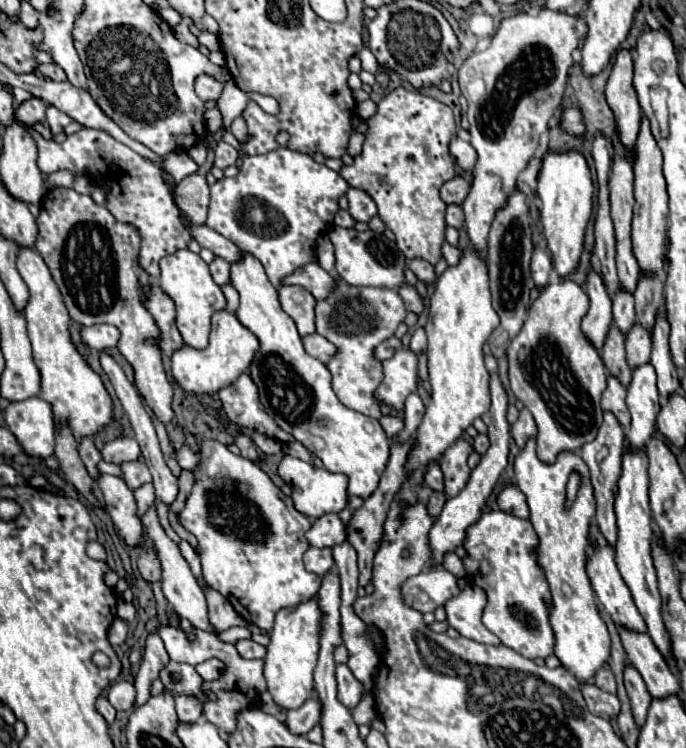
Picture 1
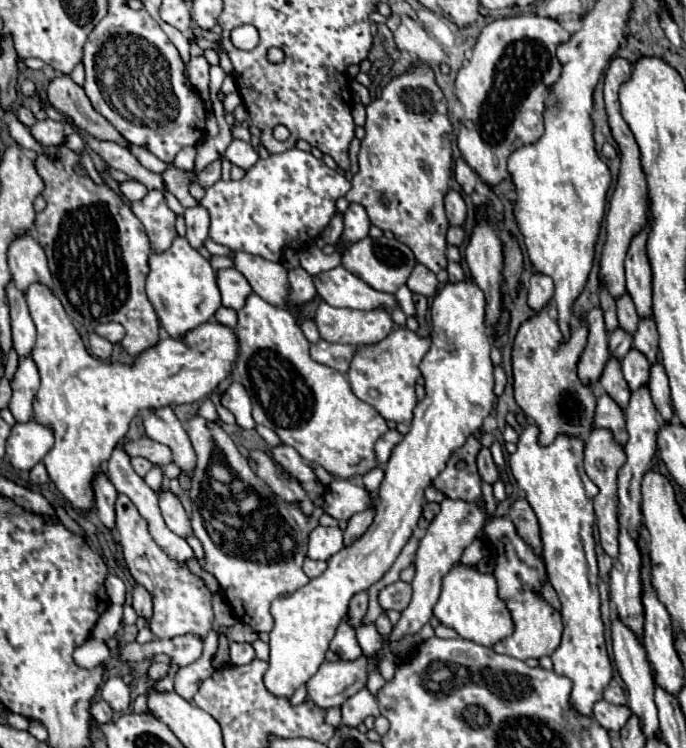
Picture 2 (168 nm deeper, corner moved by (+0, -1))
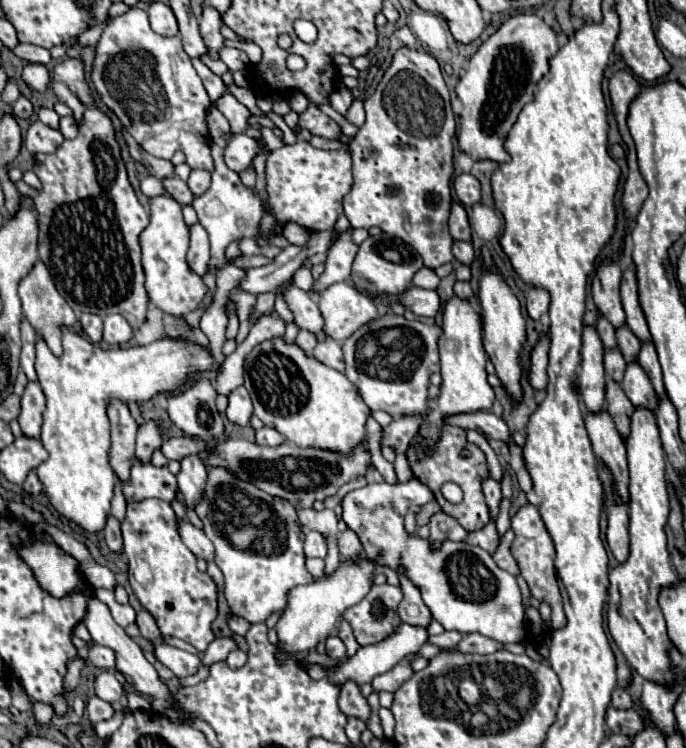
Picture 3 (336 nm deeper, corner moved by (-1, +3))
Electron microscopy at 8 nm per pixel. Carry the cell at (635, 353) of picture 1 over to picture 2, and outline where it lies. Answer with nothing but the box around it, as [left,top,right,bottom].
[621,347,651,391]

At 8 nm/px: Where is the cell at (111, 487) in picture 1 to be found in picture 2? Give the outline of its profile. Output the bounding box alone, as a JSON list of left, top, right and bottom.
[117,495,213,639]

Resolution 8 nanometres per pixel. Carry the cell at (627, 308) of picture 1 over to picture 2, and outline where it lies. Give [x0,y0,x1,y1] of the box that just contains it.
[609,329,633,359]

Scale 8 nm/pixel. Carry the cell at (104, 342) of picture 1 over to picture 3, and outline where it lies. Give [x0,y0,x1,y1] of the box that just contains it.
[104,315,134,343]

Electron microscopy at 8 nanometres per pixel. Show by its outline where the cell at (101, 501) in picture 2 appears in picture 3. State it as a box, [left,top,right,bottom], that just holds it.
[102,515,122,551]

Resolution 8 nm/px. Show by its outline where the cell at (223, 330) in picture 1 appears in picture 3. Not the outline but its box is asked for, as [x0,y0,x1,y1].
[36,327,214,531]

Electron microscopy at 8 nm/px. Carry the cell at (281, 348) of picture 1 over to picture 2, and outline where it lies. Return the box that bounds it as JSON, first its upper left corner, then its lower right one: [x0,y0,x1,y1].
[235,293,389,479]

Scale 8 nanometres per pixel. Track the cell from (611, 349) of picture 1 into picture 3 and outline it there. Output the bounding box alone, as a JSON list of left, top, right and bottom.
[606,379,634,437]

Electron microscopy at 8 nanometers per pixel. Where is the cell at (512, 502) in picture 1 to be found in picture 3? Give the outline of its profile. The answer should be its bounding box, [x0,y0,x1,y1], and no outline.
[512,503,564,629]

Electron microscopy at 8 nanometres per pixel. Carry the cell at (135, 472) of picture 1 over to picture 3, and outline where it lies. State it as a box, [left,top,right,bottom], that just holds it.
[136,421,162,463]

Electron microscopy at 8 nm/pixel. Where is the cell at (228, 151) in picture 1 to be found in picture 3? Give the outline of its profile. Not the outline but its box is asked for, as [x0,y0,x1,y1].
[188,169,210,195]

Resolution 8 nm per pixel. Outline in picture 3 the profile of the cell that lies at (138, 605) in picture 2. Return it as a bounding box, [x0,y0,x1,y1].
[136,609,160,643]

